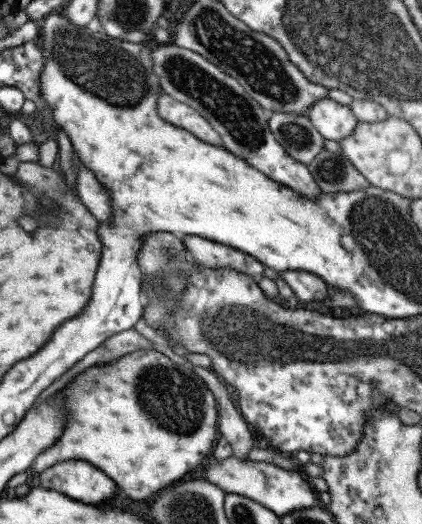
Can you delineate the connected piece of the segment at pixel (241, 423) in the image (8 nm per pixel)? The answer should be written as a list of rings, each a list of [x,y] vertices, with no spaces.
[[[193,366],[195,372],[203,379],[206,386],[213,391],[218,401],[217,409],[220,411],[217,427],[220,435],[224,436],[233,449],[234,457],[241,460],[248,460],[248,452],[252,447],[252,433],[248,422],[236,409],[229,388],[225,382],[211,369],[201,366]]]

